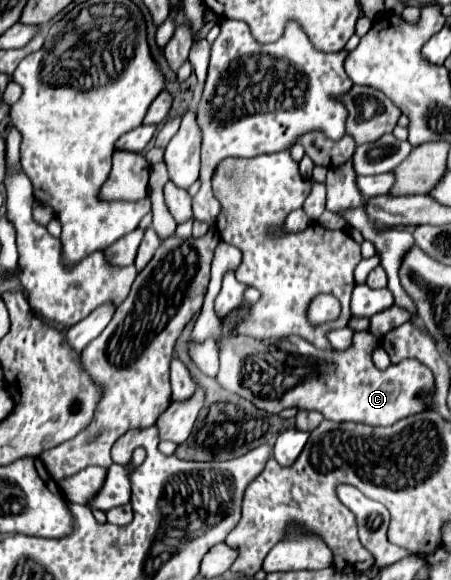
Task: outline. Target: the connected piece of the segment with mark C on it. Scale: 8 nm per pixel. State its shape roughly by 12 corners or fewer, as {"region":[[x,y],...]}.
{"region":[[236,336],[216,380],[256,408],[392,426],[428,410],[418,360]]}

